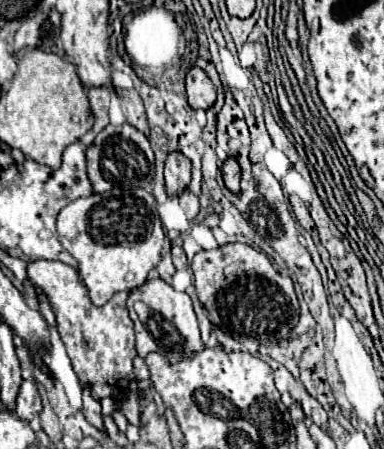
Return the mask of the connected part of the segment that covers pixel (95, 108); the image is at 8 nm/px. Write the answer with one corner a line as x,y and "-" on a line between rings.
90,86
88,98
90,98
92,112
96,116
96,122
92,126
92,132
100,132
104,126
108,126
108,106
110,106
112,92
110,92
108,86
100,86
100,88

